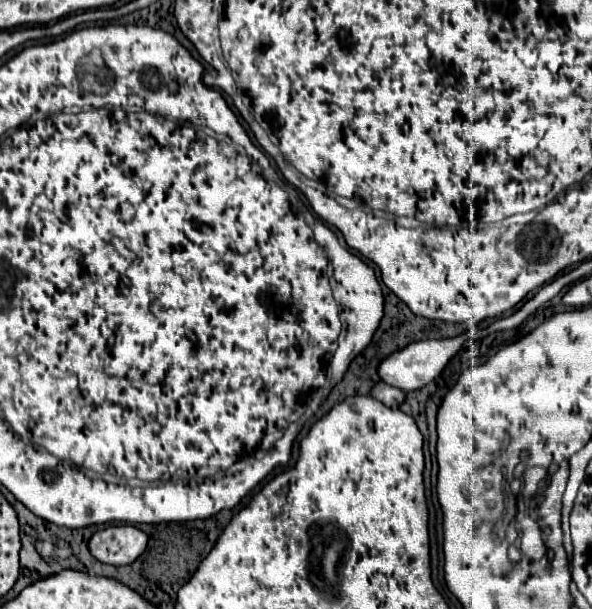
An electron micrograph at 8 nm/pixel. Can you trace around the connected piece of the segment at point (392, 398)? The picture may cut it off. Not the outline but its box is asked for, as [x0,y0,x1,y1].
[372,382,406,408]

